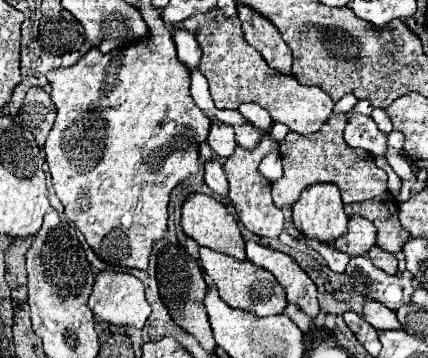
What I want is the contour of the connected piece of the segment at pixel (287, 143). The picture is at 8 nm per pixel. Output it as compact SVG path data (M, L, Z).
M330 114L330 118L322 124L322 128L310 136L302 136L296 132L288 132L288 136L280 144L284 176L272 182L272 198L278 208L292 206L304 188L318 182L332 182L340 188L344 204L372 200L378 194L386 192L386 172L374 164L374 156L360 148L350 148L344 138L344 114Z

